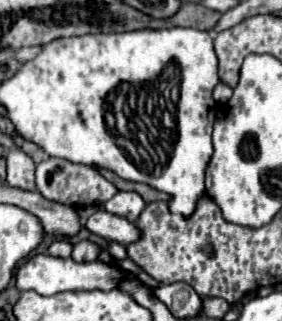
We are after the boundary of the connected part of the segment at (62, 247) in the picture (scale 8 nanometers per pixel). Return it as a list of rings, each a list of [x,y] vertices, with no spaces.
[[[56,240],[48,248],[48,254],[50,256],[56,256],[56,258],[68,258],[70,252],[72,252],[72,244],[68,240]]]

